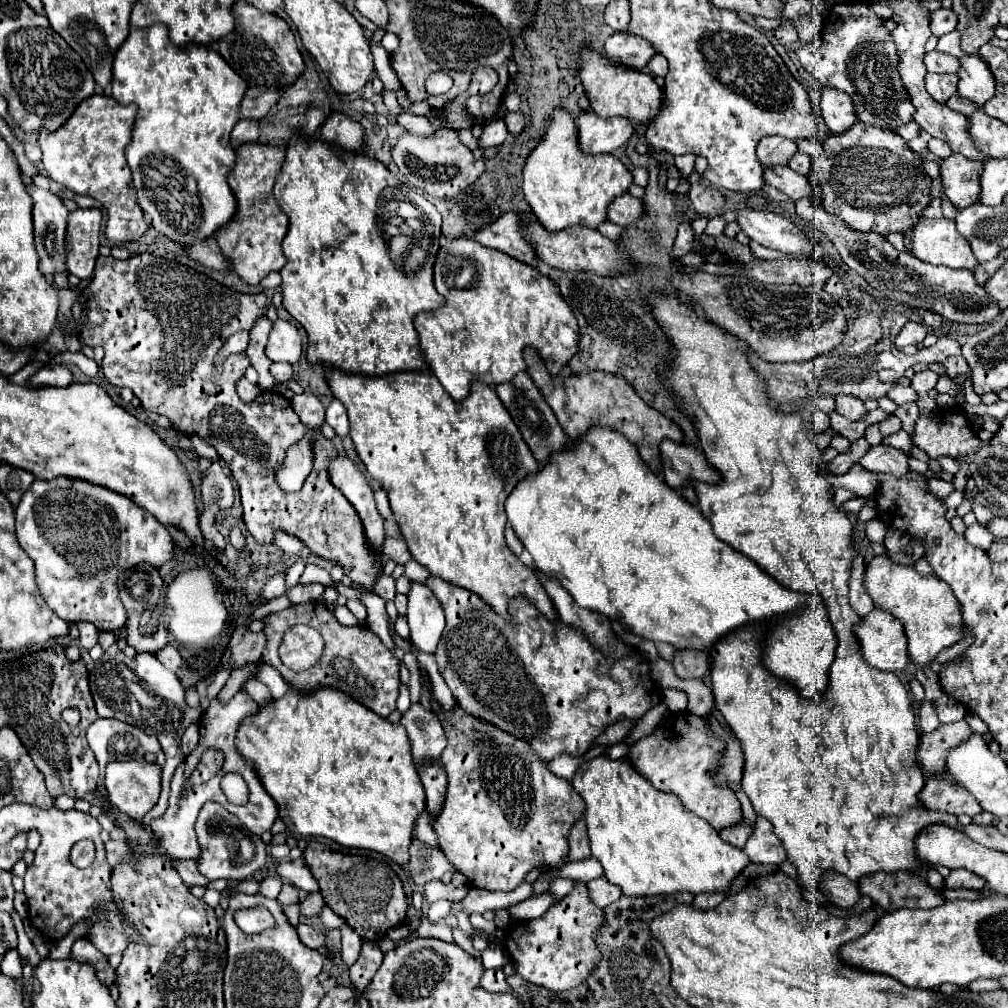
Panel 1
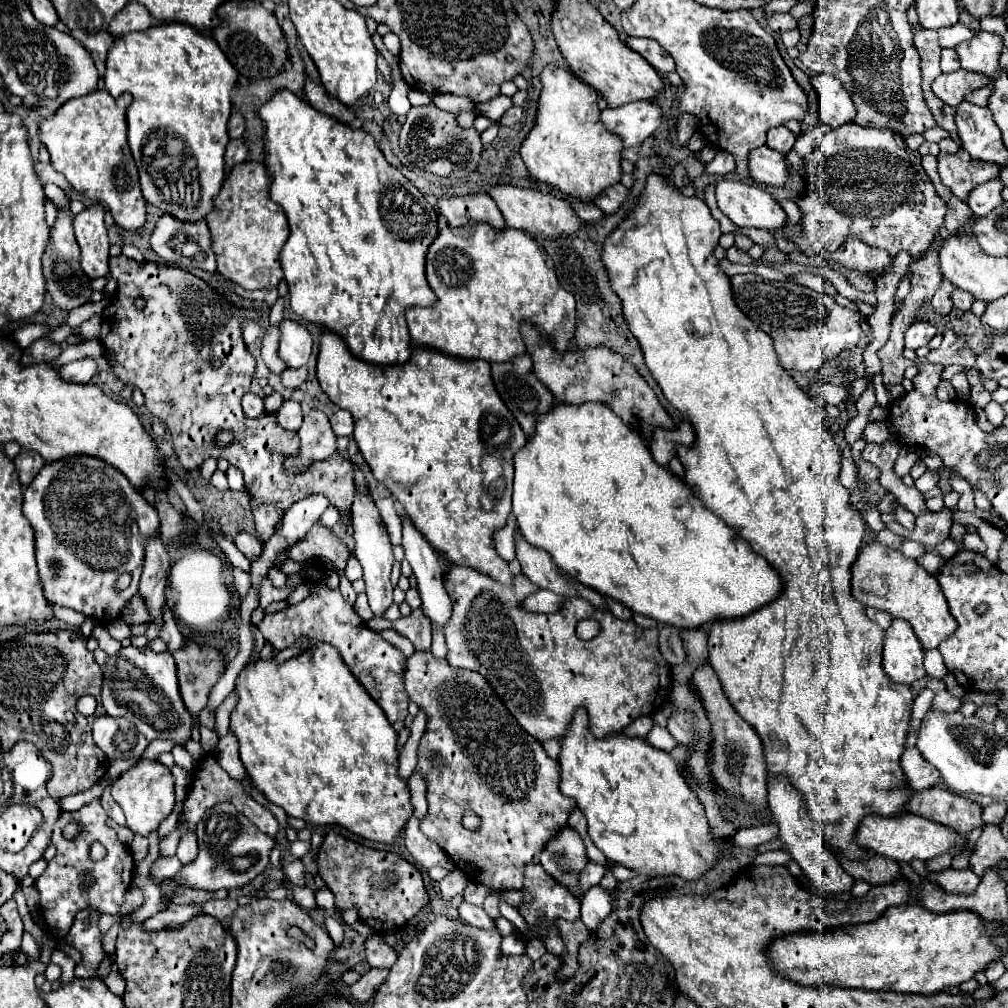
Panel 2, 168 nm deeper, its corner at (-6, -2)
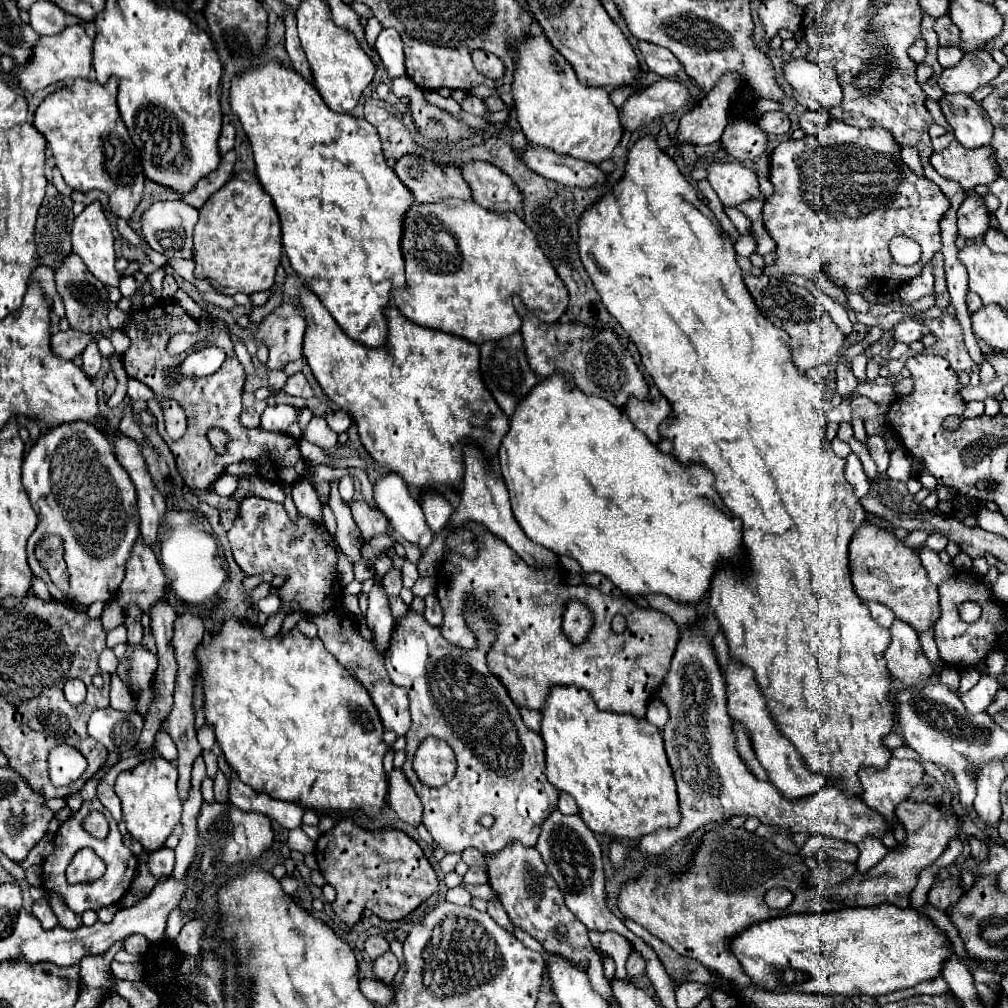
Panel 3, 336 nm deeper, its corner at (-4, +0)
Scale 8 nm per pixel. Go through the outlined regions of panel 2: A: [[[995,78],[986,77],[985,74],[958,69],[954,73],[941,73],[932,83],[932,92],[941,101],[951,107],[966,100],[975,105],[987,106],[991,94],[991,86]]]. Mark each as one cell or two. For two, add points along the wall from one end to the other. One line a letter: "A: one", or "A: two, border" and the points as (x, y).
A: two, border (990, 86), (986, 85), (972, 90), (965, 97), (966, 99)

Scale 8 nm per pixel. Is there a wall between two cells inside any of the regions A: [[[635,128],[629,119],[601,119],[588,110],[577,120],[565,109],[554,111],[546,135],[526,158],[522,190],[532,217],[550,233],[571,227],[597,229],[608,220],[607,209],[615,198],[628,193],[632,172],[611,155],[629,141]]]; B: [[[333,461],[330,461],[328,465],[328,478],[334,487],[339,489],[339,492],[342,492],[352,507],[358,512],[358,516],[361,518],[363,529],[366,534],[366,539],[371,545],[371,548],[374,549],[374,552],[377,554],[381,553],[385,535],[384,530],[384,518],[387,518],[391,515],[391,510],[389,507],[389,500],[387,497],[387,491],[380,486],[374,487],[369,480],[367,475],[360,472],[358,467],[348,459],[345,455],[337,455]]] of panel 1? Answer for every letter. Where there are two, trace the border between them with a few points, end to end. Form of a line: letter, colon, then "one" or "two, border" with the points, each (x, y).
A: two, border (575, 120), (577, 146), (584, 153), (610, 154)
B: two, border (375, 489), (375, 506), (383, 518)

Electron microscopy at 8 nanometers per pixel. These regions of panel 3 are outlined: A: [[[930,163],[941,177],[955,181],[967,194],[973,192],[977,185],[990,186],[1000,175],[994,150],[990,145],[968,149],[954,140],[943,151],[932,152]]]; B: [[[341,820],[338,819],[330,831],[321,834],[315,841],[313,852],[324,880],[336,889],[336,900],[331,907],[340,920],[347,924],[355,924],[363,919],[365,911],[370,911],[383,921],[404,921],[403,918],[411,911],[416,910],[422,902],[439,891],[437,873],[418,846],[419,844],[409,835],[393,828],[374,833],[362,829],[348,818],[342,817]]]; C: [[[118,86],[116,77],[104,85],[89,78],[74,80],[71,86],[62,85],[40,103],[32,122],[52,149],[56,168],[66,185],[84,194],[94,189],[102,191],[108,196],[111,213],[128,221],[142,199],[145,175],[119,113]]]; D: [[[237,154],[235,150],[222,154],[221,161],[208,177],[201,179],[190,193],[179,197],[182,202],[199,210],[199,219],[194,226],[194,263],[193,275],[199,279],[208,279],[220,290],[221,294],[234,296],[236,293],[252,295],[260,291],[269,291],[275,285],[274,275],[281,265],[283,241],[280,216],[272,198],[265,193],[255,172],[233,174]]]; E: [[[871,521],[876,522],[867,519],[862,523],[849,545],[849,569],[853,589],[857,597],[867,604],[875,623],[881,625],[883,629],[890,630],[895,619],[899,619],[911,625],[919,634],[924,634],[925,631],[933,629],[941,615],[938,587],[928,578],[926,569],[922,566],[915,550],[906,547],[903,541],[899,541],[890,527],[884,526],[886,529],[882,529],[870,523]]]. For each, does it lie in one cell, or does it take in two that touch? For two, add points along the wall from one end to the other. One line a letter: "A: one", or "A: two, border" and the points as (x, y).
A: one
B: one
C: one
D: two, border (234, 175), (216, 190), (199, 209)
E: two, border (866, 603), (869, 601), (881, 602), (894, 613), (896, 618)

